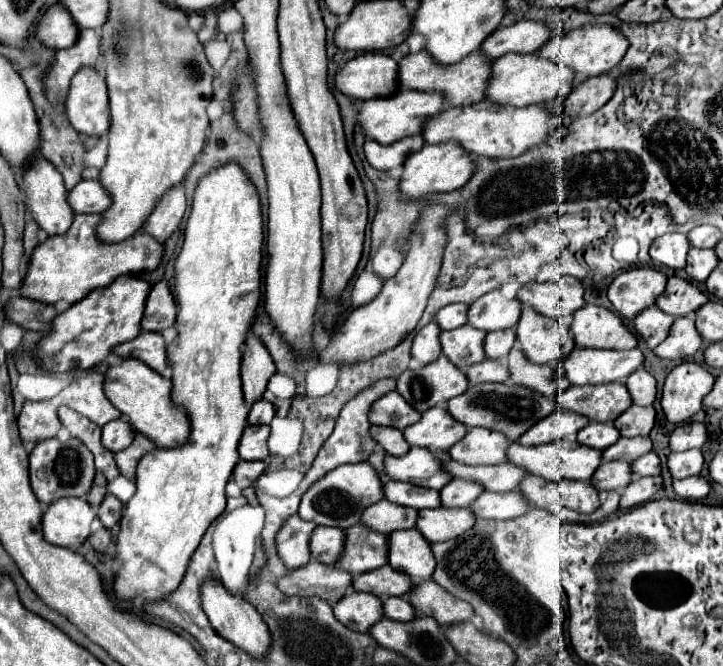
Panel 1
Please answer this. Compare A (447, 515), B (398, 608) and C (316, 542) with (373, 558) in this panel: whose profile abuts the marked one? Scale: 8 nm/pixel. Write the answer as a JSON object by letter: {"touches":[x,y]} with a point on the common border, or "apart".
{"A":"apart","B":"apart","C":{"touches":[343,547]}}

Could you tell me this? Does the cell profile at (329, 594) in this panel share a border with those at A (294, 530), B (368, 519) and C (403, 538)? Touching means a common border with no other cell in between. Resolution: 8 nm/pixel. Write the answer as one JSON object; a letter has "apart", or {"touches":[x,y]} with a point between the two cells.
{"A":{"touches":[300,566]},"B":"apart","C":"apart"}

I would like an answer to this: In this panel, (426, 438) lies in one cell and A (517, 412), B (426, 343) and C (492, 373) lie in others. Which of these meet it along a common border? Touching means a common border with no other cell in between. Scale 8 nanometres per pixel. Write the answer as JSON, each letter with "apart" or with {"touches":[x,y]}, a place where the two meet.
{"A":{"touches":[454,417]},"B":"apart","C":"apart"}

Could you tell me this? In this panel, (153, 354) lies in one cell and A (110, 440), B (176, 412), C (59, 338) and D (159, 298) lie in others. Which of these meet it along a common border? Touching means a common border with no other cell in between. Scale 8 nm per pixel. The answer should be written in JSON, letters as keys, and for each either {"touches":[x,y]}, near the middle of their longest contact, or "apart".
{"A":"apart","B":{"touches":[143,362]},"C":{"touches":[126,341]},"D":{"touches":[151,330]}}

